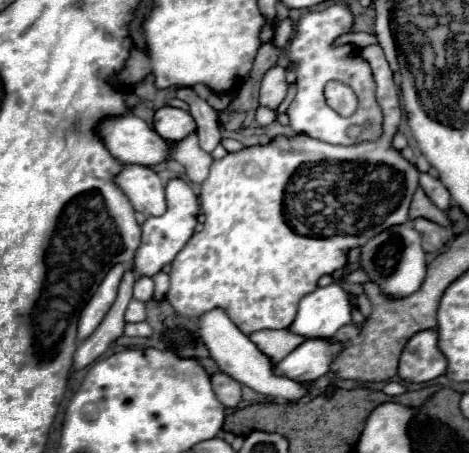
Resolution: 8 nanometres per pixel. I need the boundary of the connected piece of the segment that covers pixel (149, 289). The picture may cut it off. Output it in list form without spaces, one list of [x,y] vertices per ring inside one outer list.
[[[139,278],[135,282],[133,298],[141,300],[141,302],[149,302],[153,298],[153,280],[151,278]]]

